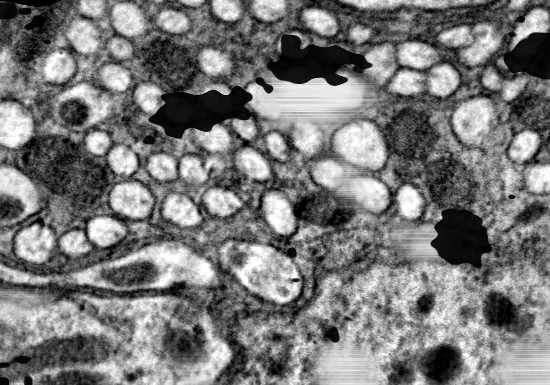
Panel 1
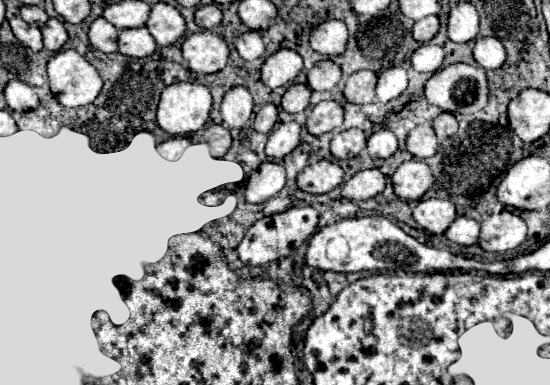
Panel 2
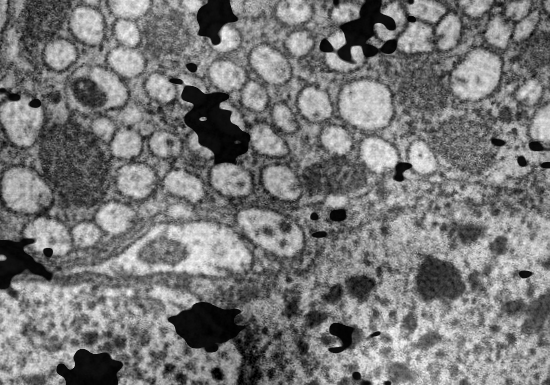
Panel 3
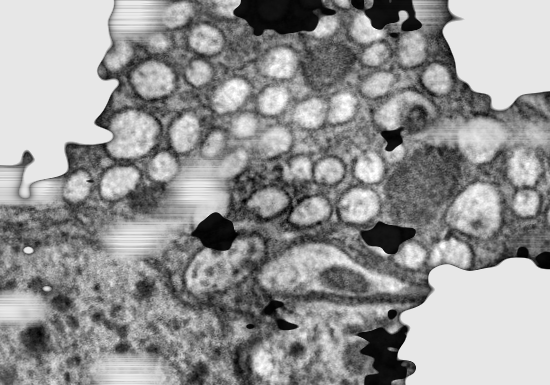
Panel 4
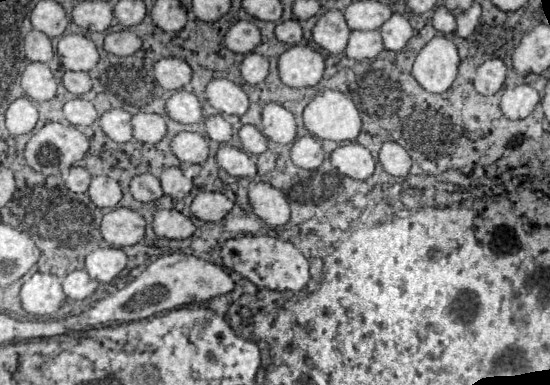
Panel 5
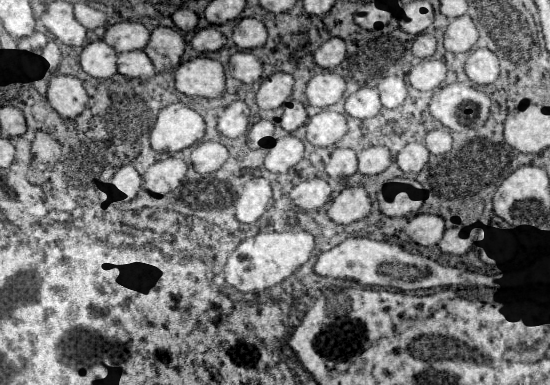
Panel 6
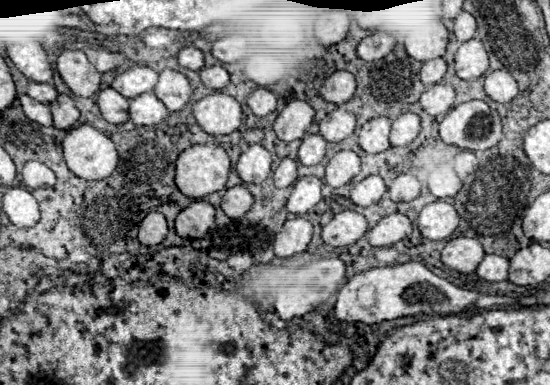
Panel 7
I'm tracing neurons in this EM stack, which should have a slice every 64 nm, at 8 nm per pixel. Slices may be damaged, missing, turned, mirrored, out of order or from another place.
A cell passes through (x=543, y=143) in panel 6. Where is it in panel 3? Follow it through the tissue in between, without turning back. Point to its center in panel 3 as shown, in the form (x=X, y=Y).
(x=20, y=117)

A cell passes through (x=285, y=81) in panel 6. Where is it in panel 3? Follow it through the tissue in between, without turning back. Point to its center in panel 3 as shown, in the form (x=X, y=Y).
(x=273, y=68)

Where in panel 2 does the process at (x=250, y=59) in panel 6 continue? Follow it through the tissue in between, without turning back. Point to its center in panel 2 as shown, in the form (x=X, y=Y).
(x=249, y=46)

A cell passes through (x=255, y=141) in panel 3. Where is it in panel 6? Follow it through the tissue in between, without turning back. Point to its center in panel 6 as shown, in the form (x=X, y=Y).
(x=289, y=151)

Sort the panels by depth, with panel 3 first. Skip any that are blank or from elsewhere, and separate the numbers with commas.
3, 7, 2, 4, 5, 1, 6

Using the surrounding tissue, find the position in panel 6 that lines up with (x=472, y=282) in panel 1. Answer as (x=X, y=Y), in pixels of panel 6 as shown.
(x=56, y=260)

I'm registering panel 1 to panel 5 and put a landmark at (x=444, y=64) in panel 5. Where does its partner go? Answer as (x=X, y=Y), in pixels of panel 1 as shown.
(x=483, y=122)

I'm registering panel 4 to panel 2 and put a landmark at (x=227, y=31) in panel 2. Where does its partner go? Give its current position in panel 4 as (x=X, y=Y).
(x=173, y=57)

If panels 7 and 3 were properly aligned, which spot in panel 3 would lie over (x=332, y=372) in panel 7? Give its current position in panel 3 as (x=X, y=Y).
(x=257, y=320)

